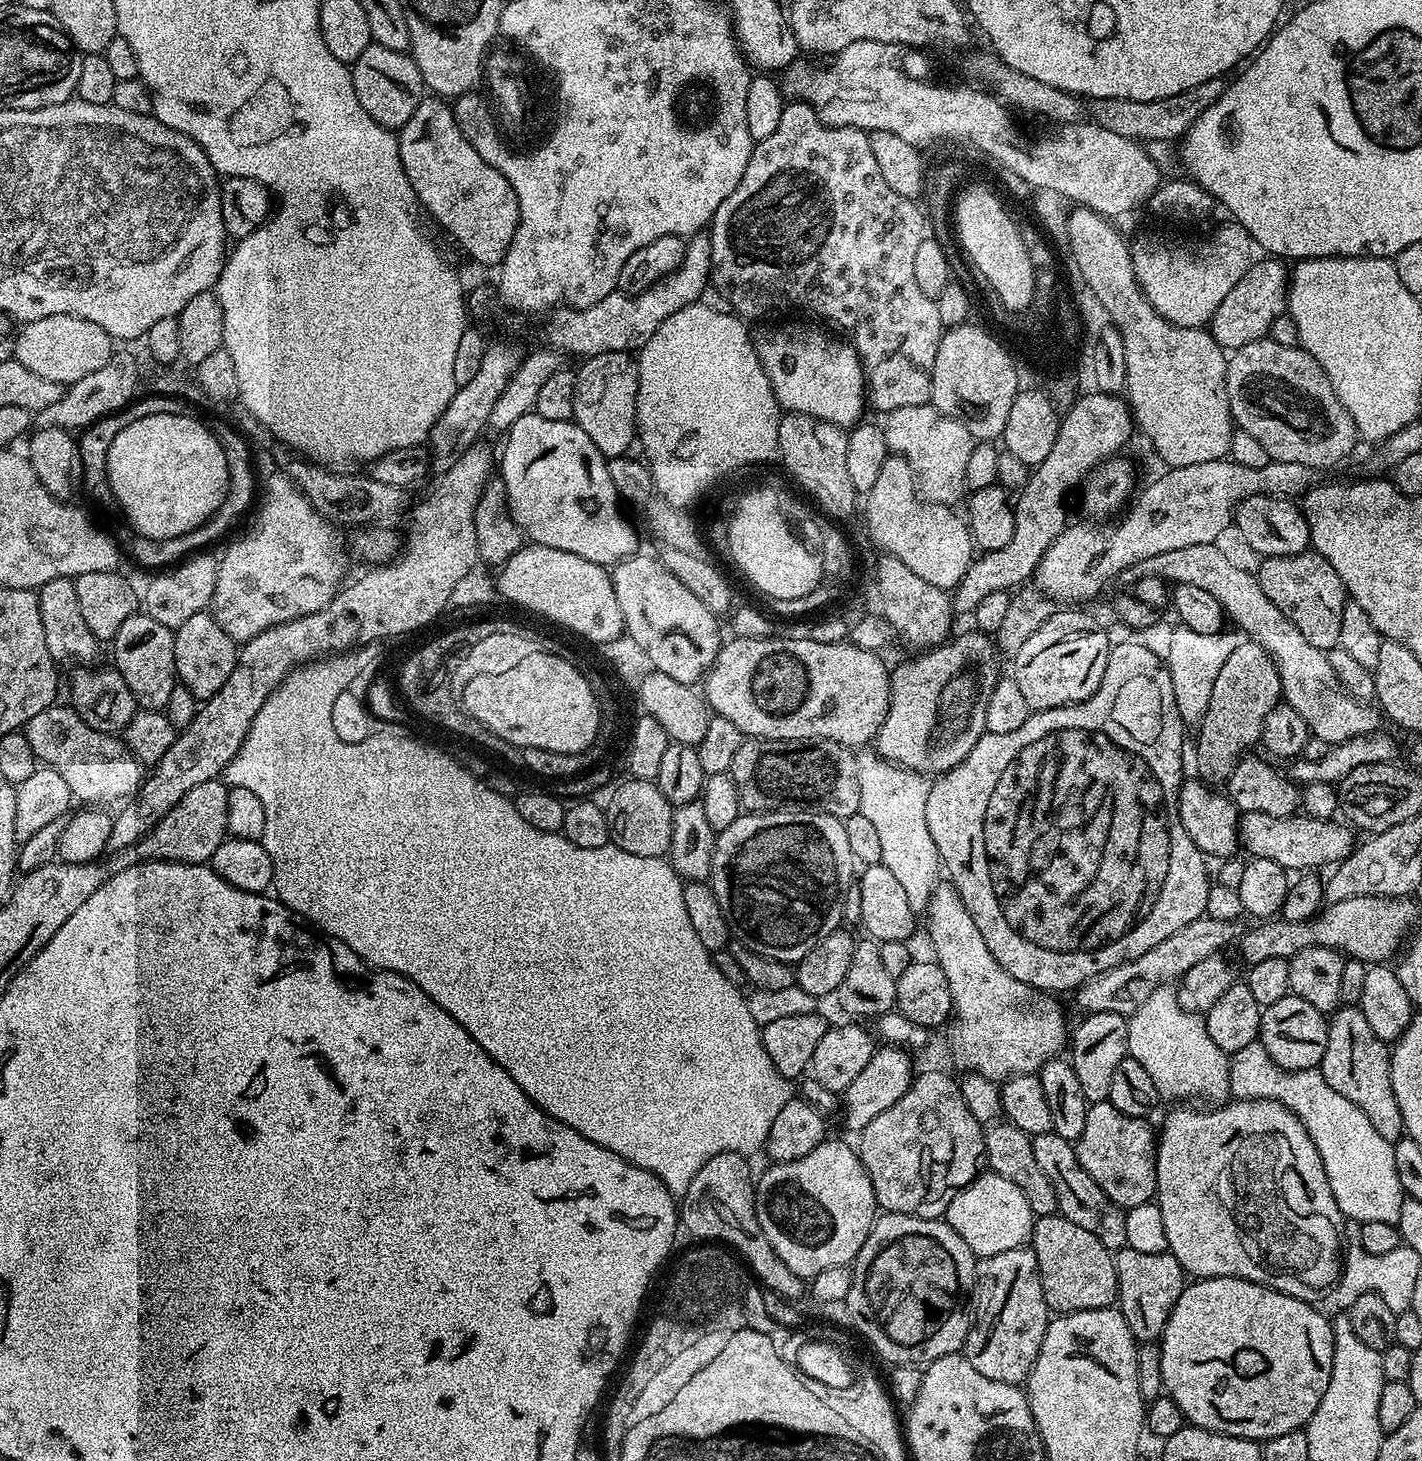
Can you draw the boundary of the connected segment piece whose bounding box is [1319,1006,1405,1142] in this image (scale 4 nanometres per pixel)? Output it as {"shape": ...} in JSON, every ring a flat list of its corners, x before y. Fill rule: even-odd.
{"shape":[[1341,1006,1331,1013,1320,1073,1338,1094,1342,1094,1342,1098,1350,1098,1350,1102,1370,1118,1374,1130,1378,1130,1382,1138,1395,1142,1405,1135,1405,1131,1402,1110,1398,1110,1398,1098,1394,1098,1394,1086,1390,1082,1391,1065,1389,1045,1374,1034,1359,1006]]}

